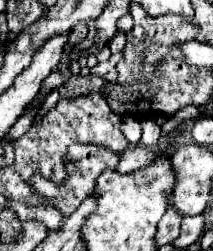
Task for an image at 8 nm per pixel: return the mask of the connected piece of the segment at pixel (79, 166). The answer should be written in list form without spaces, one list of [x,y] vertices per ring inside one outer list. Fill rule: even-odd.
[[[73,144],[69,148],[69,152],[67,152],[67,174],[69,174],[67,184],[57,186],[55,182],[43,178],[41,174],[37,174],[33,178],[33,184],[41,192],[41,196],[47,196],[51,200],[51,204],[55,204],[55,208],[59,208],[63,212],[63,216],[67,216],[79,206],[79,202],[85,196],[89,196],[93,192],[91,188],[95,188],[95,180],[97,180],[99,172],[103,172],[107,168],[113,170],[117,166],[117,162],[119,162],[119,154],[111,152],[109,148],[93,148],[93,146],[87,146],[87,144]]]

